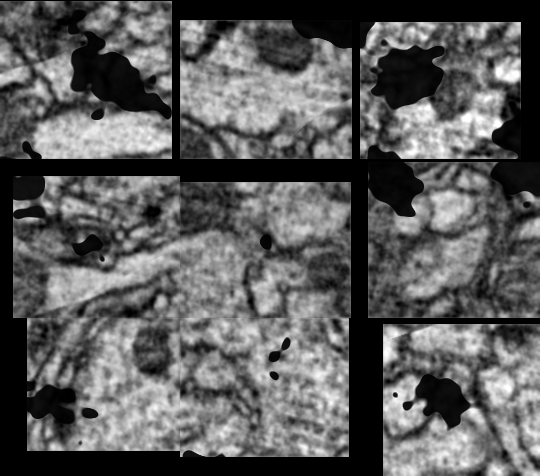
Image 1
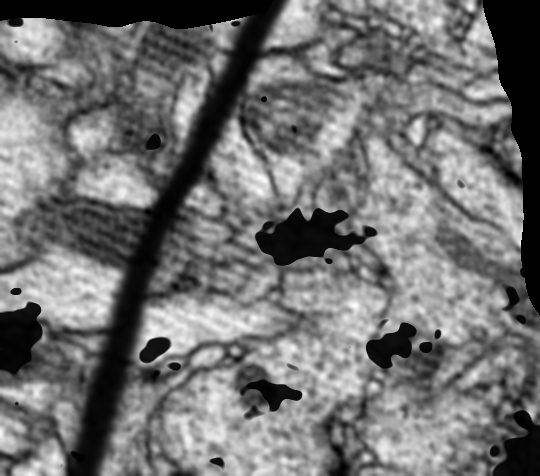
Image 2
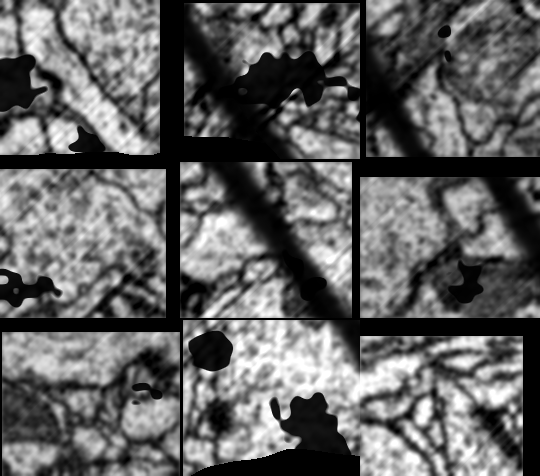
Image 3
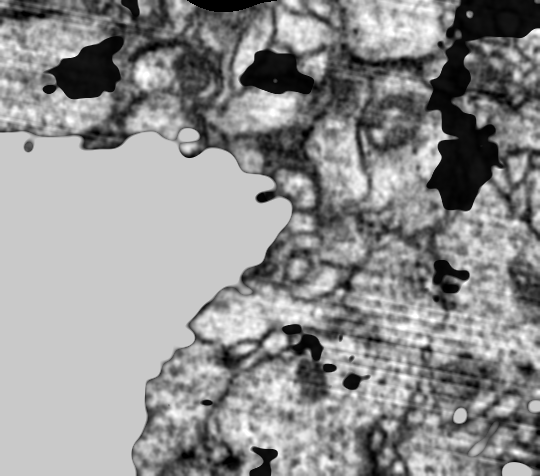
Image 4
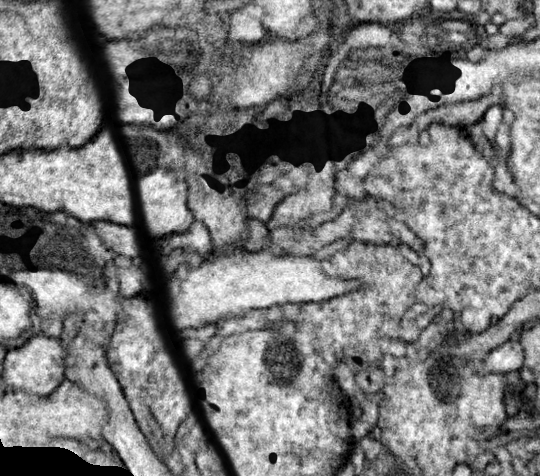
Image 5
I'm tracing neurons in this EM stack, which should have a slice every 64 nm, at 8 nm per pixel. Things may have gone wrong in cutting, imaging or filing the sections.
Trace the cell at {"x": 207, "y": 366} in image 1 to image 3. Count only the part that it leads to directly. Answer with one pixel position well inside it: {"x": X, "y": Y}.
{"x": 301, "y": 205}

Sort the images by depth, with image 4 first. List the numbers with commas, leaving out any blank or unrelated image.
4, 2, 3, 5, 1

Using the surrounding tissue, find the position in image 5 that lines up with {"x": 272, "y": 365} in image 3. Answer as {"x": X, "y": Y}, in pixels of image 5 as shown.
{"x": 247, "y": 408}

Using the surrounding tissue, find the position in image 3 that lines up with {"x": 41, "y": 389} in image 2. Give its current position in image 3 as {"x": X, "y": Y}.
{"x": 20, "y": 448}

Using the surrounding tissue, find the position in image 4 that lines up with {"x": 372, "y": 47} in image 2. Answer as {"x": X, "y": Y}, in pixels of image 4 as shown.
{"x": 492, "y": 71}

